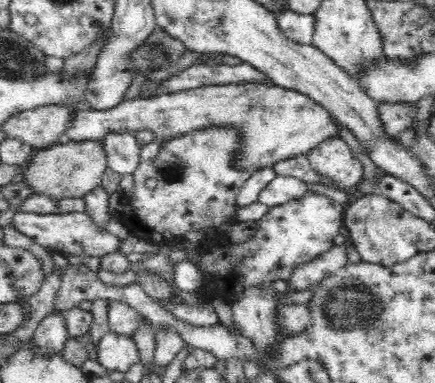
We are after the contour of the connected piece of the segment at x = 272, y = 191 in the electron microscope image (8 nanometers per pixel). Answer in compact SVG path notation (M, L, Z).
M276 176L267 187L261 189L258 201L272 208L309 193L312 191L307 183L293 177Z

